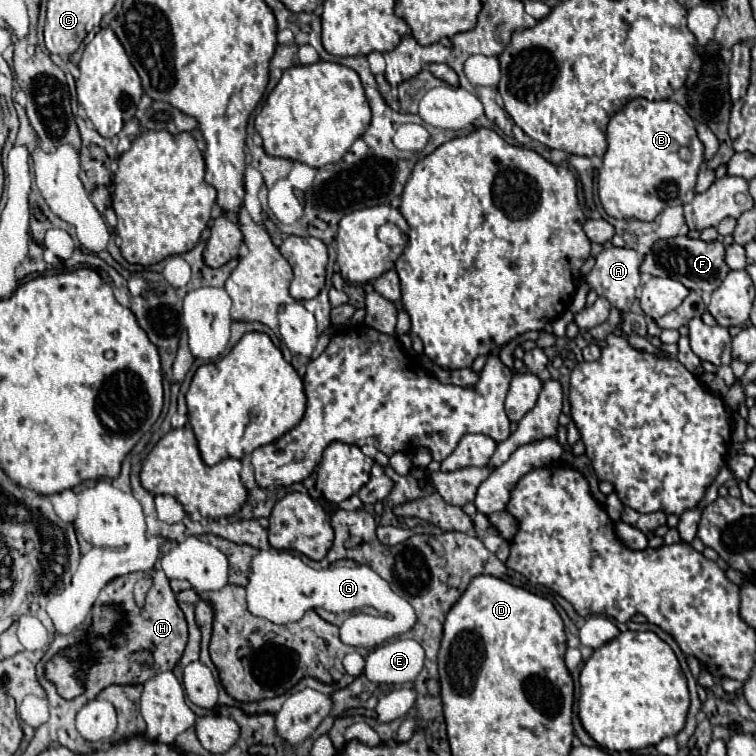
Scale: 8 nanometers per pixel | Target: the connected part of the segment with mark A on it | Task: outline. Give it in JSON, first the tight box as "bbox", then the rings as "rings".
{"bbox":[585,248,641,316],"rings":[[[607,248],[597,256],[595,268],[585,276],[585,282],[599,296],[605,296],[613,308],[625,316],[635,300],[635,290],[641,282],[641,252],[629,248]]]}

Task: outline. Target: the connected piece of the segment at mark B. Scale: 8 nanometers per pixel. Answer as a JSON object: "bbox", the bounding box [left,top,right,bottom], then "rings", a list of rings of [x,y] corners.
{"bbox":[599,98,703,222],"rings":[[[635,98],[621,108],[607,126],[609,148],[603,156],[603,166],[599,168],[599,200],[605,212],[613,218],[635,218],[651,222],[659,212],[669,206],[685,204],[687,194],[695,188],[699,168],[703,164],[703,144],[695,132],[695,122],[687,110],[673,100],[651,102],[645,98]]]}

